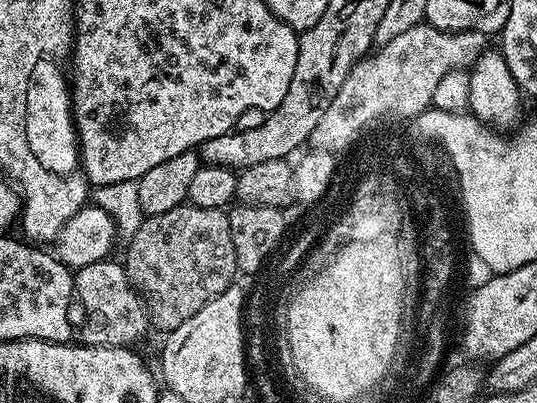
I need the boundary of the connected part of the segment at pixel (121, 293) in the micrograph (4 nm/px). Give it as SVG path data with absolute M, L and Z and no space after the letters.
M106 258L91 266L76 269L73 278L75 296L85 311L85 322L79 328L80 343L95 348L129 348L151 325L141 295L127 278L124 263Z

